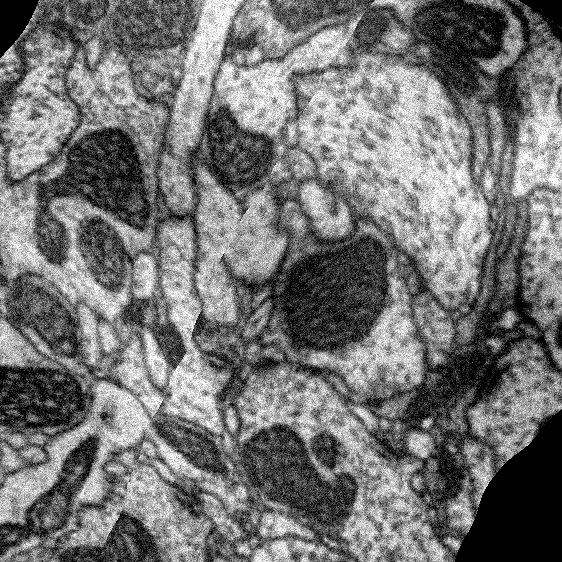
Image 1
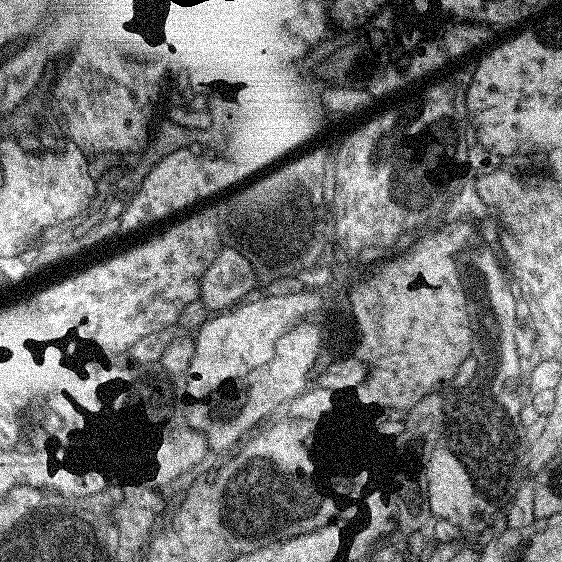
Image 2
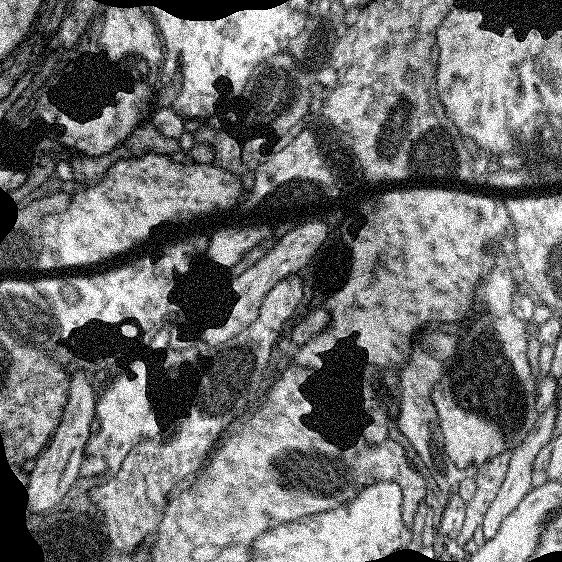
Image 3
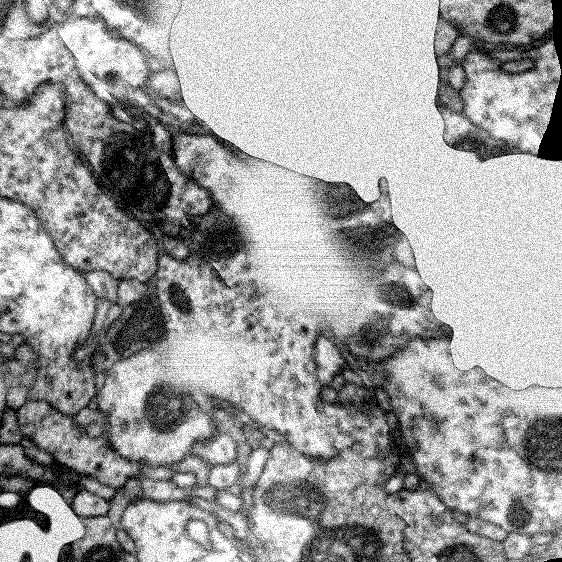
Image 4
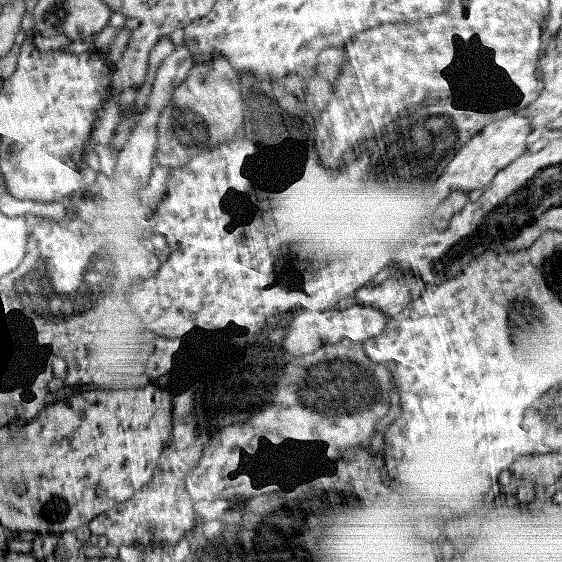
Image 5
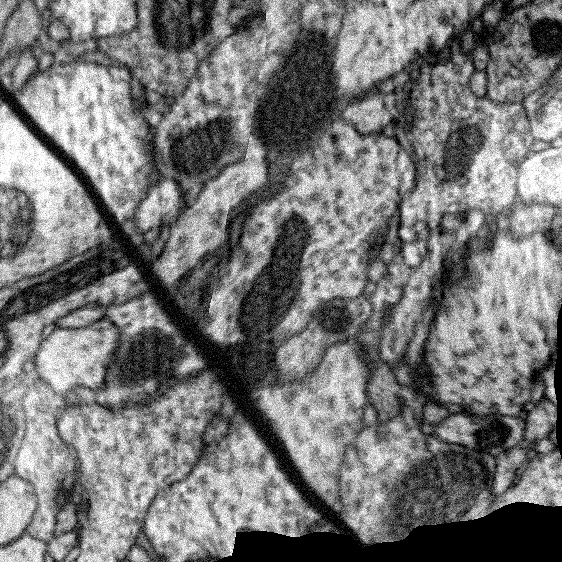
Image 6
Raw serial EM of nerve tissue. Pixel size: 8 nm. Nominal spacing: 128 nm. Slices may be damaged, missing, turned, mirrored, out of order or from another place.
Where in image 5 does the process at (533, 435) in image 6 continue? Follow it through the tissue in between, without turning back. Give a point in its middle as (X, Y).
(2, 36)

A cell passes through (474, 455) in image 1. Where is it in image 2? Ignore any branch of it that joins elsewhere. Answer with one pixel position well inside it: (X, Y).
(359, 2)

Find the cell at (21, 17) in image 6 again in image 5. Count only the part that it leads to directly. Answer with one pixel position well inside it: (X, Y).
(461, 532)

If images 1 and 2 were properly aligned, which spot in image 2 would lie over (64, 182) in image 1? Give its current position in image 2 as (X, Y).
(299, 516)

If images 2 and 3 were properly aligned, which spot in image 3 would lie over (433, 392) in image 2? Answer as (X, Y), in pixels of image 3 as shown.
(431, 342)

